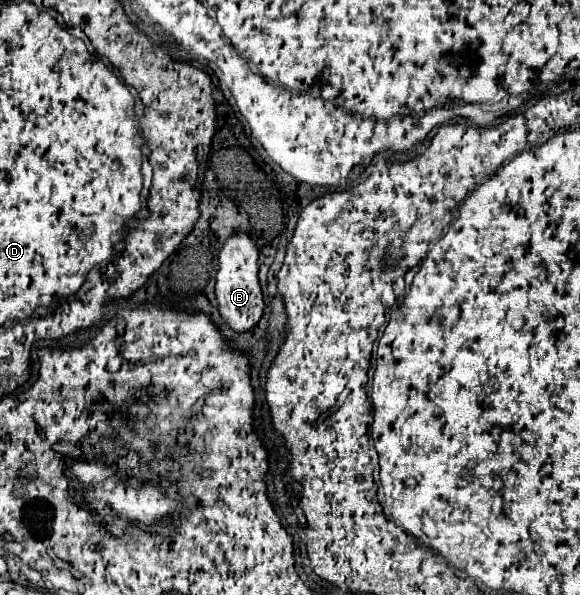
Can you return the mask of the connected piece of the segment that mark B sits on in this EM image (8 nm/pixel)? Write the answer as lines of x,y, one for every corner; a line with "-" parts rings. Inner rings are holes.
236,229
222,245
218,253
218,273
216,273
216,297
218,309
228,327
238,333
252,329
264,311
262,289
258,283
258,245
250,237
250,233

